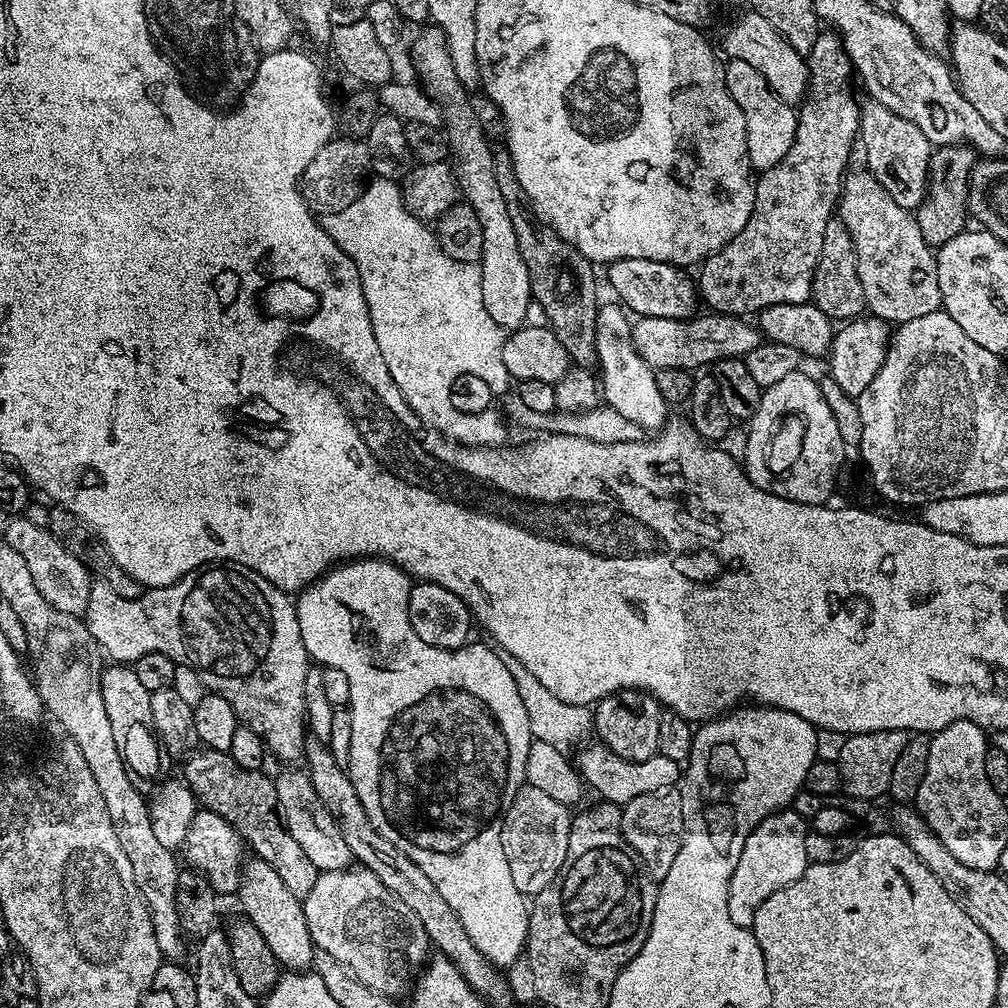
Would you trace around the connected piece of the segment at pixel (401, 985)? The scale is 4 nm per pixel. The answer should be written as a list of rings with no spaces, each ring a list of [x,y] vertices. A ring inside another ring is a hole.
[[[353,866],[319,873],[314,882],[314,890],[310,890],[302,903],[312,943],[336,958],[363,986],[368,986],[378,994],[389,998],[403,997],[409,991],[410,981],[429,959],[430,941],[422,922],[418,922],[418,914],[412,913],[402,902],[398,902],[398,898],[394,898],[394,894],[390,894],[390,890],[378,882],[369,868]]]

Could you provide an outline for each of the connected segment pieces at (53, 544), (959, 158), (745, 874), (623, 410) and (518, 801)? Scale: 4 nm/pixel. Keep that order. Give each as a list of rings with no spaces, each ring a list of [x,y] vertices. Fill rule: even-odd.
[[[12,518],[8,521],[8,529],[2,537],[3,543],[10,545],[26,562],[30,574],[34,577],[34,586],[38,586],[38,592],[50,602],[56,610],[62,610],[64,614],[83,617],[84,611],[90,602],[90,590],[94,580],[87,568],[54,534],[42,526],[34,526],[33,523],[23,518]]]
[[[940,146],[933,151],[928,167],[928,192],[924,196],[924,201],[914,209],[914,215],[918,222],[918,230],[922,230],[922,238],[933,246],[939,246],[950,242],[959,232],[965,231],[969,223],[968,215],[968,179],[972,176],[972,169],[978,163],[978,153],[971,146]]]
[[[781,810],[765,818],[746,838],[746,846],[742,846],[742,858],[738,858],[738,866],[734,866],[734,874],[728,887],[728,909],[734,926],[751,929],[754,914],[758,914],[758,906],[774,894],[774,890],[782,890],[782,886],[790,886],[808,868],[806,858],[806,834],[810,830],[798,813],[793,810]]]
[[[601,303],[597,310],[597,325],[594,326],[594,350],[597,351],[599,391],[605,405],[614,410],[641,430],[663,429],[670,416],[670,405],[658,391],[655,371],[636,350],[632,341],[633,321],[619,303]]]
[[[531,786],[520,788],[514,802],[510,802],[502,826],[502,854],[506,854],[514,886],[518,886],[524,897],[535,898],[562,870],[566,846],[570,846],[572,818],[569,805],[554,802],[543,790]]]

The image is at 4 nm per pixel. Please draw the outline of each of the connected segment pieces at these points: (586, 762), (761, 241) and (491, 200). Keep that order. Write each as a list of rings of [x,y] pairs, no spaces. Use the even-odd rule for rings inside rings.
[[[593,742],[589,748],[581,747],[578,771],[581,780],[589,789],[597,792],[601,801],[609,804],[628,804],[642,794],[654,794],[675,789],[682,780],[682,765],[674,762],[674,758],[654,755],[646,758],[646,762],[630,762],[626,758],[618,758],[605,744]]]
[[[821,31],[820,37],[814,42],[814,46],[806,54],[808,62],[808,91],[798,108],[798,119],[796,122],[796,133],[794,134],[794,142],[790,146],[790,150],[786,154],[786,158],[782,158],[782,162],[778,162],[772,168],[765,168],[759,173],[758,179],[755,181],[756,197],[754,198],[754,210],[750,214],[750,218],[746,222],[746,226],[742,226],[742,230],[730,242],[726,242],[726,246],[722,246],[722,250],[712,253],[699,265],[700,280],[698,276],[698,292],[704,300],[709,304],[711,311],[716,314],[726,316],[747,317],[747,312],[752,314],[759,313],[762,308],[769,308],[775,304],[807,304],[812,299],[812,283],[814,282],[814,270],[818,266],[818,254],[822,254],[822,237],[826,231],[826,222],[830,222],[834,218],[834,213],[838,208],[840,193],[844,186],[844,177],[849,171],[848,159],[852,156],[852,147],[857,147],[858,137],[860,135],[860,110],[861,105],[856,104],[856,96],[852,93],[852,80],[854,84],[854,69],[852,59],[849,58],[844,43],[835,31]]]
[[[435,26],[419,29],[420,37],[412,44],[412,60],[416,63],[419,83],[424,92],[437,104],[443,116],[443,131],[448,137],[450,163],[456,174],[456,187],[463,203],[469,204],[478,214],[482,225],[482,302],[486,302],[486,314],[505,330],[515,330],[526,321],[526,306],[533,303],[530,277],[522,256],[518,252],[517,235],[513,219],[502,198],[494,174],[493,147],[488,146],[484,128],[468,101],[469,89],[458,82],[454,66],[450,62],[450,50],[446,50],[446,38],[442,30]]]

